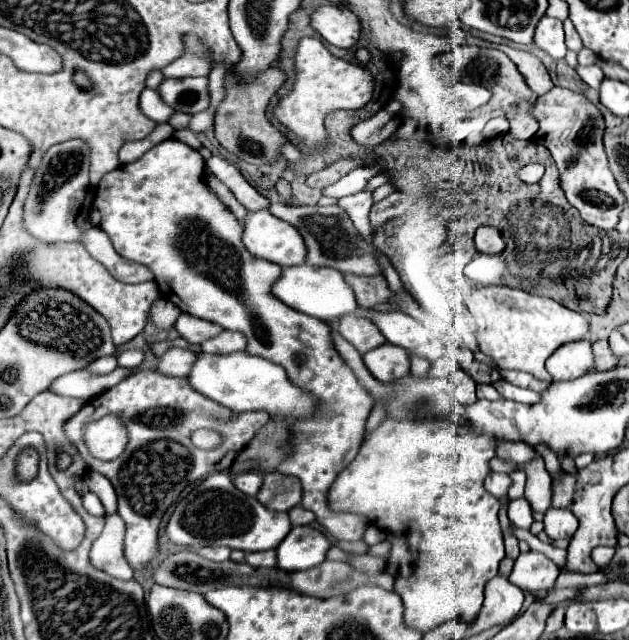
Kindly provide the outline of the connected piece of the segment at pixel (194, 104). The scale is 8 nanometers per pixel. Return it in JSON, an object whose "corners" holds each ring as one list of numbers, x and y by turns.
{"corners":[[207,77,187,79,163,79,159,85,161,99,181,113,199,113,209,107,209,81]]}

